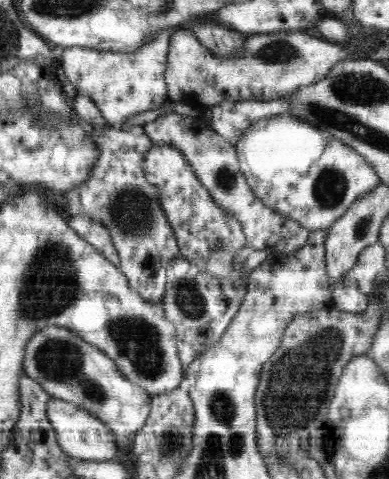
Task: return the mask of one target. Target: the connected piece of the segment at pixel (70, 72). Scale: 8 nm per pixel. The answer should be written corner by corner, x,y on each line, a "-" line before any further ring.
157,31
153,41
133,53
97,51
89,47
64,48
59,65
61,74
71,82
80,96
89,97
111,126
123,125
128,117
145,110
159,109
168,100
165,70
172,33

